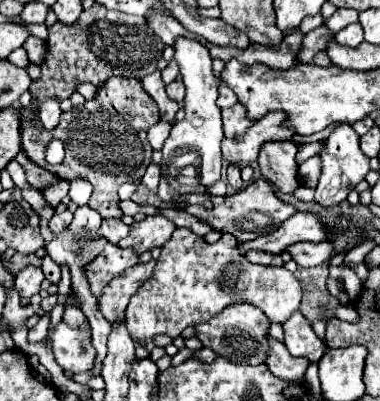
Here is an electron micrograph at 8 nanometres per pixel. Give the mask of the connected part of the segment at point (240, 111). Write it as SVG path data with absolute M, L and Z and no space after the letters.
M239 103L229 109L223 109L221 115L223 115L225 137L241 137L253 125L253 121L247 117L247 109Z

